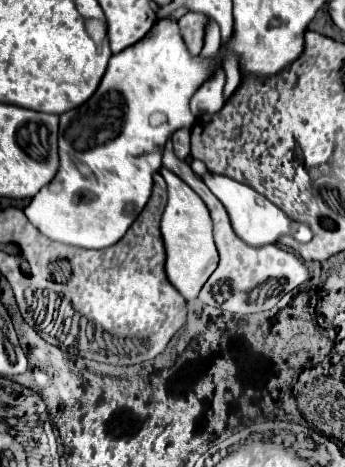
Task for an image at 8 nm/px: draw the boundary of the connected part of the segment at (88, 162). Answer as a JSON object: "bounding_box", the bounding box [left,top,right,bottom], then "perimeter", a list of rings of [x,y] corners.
{"bounding_box":[25,19,217,249],"perimeter":[[[159,19],[155,29],[139,43],[123,49],[109,59],[107,73],[95,95],[77,109],[59,115],[59,157],[61,167],[51,183],[47,183],[25,207],[27,219],[49,239],[83,247],[103,249],[115,245],[131,223],[137,219],[151,195],[153,173],[161,169],[161,149],[171,133],[179,127],[192,128],[196,117],[189,107],[193,91],[207,81],[217,61],[191,57],[175,21]]]}

